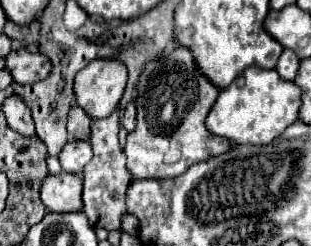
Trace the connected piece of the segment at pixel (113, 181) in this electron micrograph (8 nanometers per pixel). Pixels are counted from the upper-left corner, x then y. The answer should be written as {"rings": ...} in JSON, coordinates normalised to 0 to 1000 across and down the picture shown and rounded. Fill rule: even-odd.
{"rings":[[[363,451],[350,476],[299,484],[293,500],[293,565],[299,589],[299,646],[273,679],[273,752],[267,752],[267,866],[280,874],[286,907],[299,923],[338,923],[389,931],[383,882],[408,858],[402,850],[402,776],[421,744],[421,711],[402,679],[402,630],[389,614],[389,589],[376,573],[376,533],[389,500],[389,451]]]}

